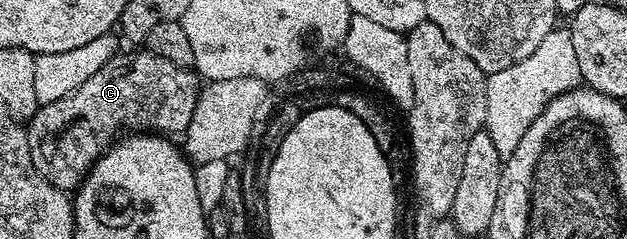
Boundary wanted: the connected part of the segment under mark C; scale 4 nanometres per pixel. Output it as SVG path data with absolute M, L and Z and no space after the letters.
M148 50L140 51L122 51L112 56L107 66L103 66L103 70L98 70L96 74L91 74L91 78L83 82L83 86L71 90L71 94L58 98L55 102L40 105L33 118L28 121L31 162L35 162L35 170L46 173L57 188L76 189L88 176L94 162L104 154L110 144L114 143L115 137L126 130L148 130L153 134L181 134L188 128L195 114L195 106L199 102L199 94L203 87L202 77L198 76L193 68L175 66L175 62L159 58L159 54Z

